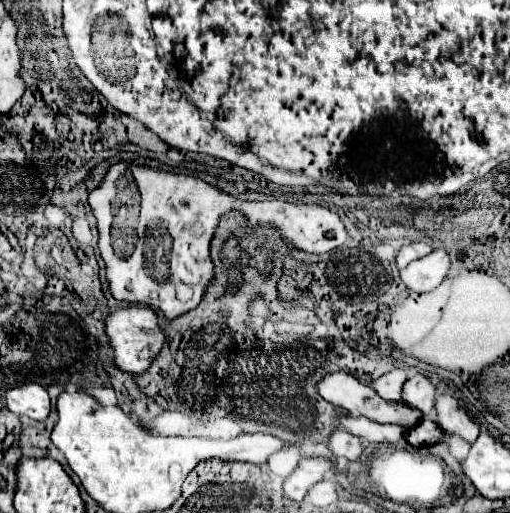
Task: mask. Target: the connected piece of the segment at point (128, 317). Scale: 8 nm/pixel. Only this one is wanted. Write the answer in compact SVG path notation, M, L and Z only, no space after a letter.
M129 306L125 310L113 312L111 316L105 318L105 328L111 338L111 346L115 350L117 368L131 372L131 374L145 372L155 362L155 358L159 356L159 352L163 350L163 344L167 340L165 330L159 326L157 312L151 308L143 308L143 306L141 308Z

